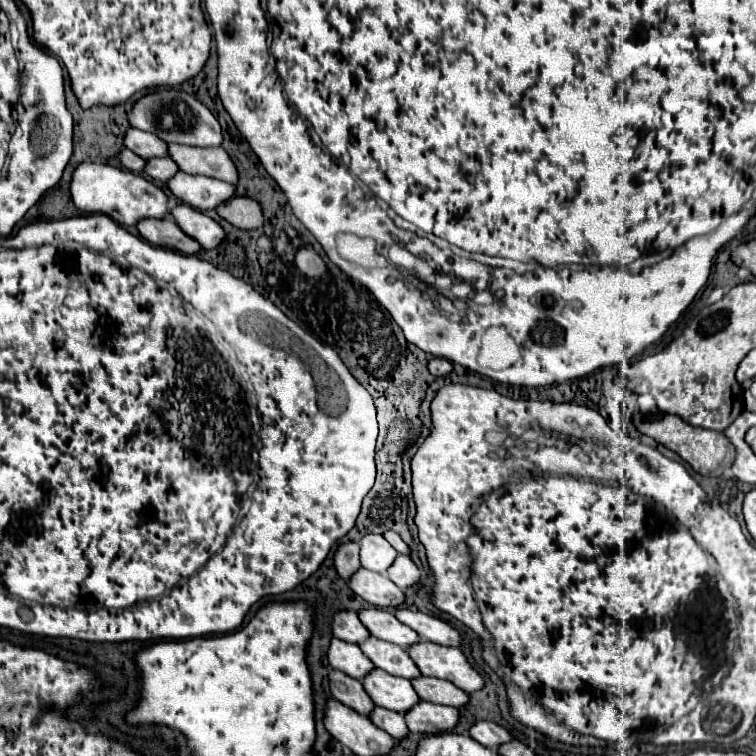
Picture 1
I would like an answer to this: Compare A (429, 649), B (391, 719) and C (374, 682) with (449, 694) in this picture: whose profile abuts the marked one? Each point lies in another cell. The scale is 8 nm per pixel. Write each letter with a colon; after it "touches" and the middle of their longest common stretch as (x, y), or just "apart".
A: touches (446, 680)
B: apart
C: touches (413, 690)

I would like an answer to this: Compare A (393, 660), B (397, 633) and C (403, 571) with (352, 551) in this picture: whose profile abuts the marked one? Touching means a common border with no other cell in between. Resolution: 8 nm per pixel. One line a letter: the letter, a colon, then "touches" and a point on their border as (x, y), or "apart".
A: apart
B: apart
C: apart

